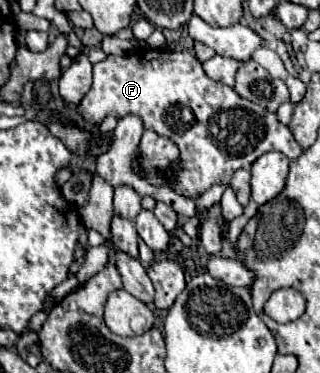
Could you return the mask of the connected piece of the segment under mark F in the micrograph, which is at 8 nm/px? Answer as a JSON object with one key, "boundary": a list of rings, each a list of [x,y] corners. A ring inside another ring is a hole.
{"boundary":[[[139,49],[123,57],[109,55],[105,61],[93,65],[93,85],[83,97],[79,111],[89,123],[101,123],[105,115],[115,115],[119,119],[127,113],[135,113],[143,119],[145,129],[153,129],[159,135],[173,139],[179,145],[179,159],[183,163],[183,175],[179,175],[179,187],[175,191],[191,199],[205,193],[215,183],[229,183],[231,175],[237,169],[251,169],[251,165],[269,151],[279,151],[287,159],[297,159],[303,151],[289,127],[277,119],[277,113],[239,97],[235,89],[209,79],[201,63],[189,51],[175,53],[159,49]],[[215,123],[219,127],[219,133],[211,135],[211,125]]]}

